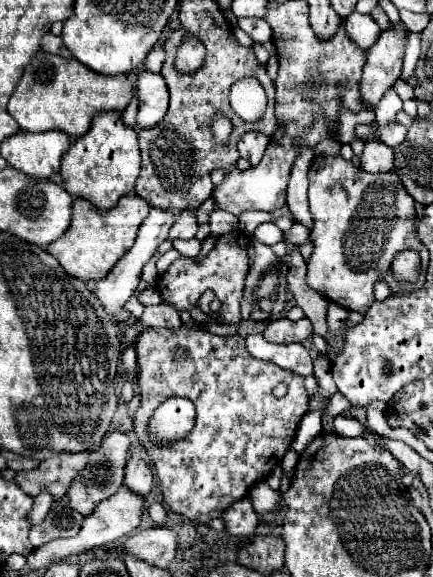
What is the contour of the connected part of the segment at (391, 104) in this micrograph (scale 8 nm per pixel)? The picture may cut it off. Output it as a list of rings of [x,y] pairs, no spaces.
[[[394,87],[384,95],[378,109],[374,109],[376,119],[374,125],[358,125],[356,135],[358,139],[366,141],[370,137],[376,137],[376,141],[386,143],[388,147],[396,147],[406,137],[406,127],[396,123],[396,113],[402,109],[402,99],[396,95]]]

